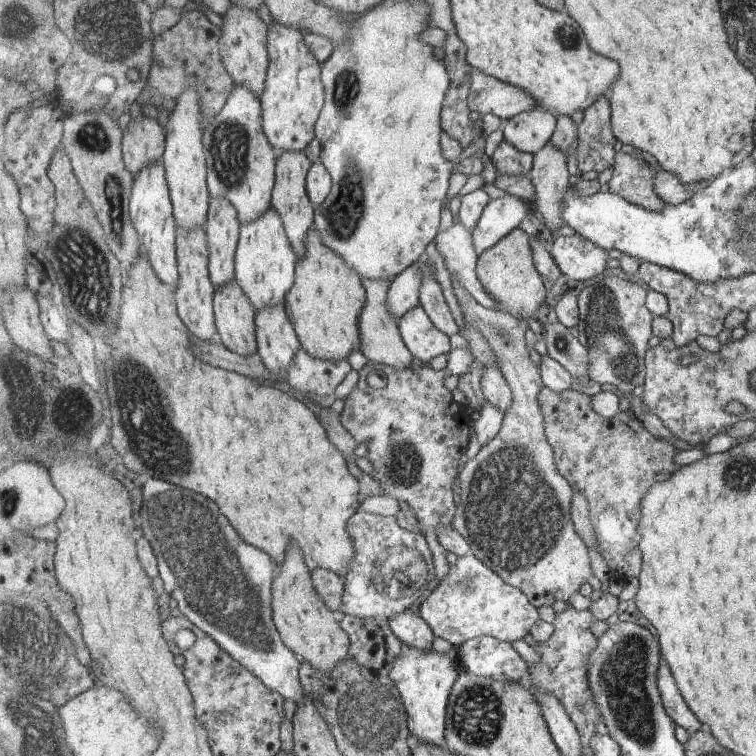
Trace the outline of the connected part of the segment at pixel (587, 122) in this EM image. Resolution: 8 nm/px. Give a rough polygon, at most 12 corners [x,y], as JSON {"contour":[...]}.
{"contour":[[609,97],[599,98],[578,128],[580,174],[614,169]]}

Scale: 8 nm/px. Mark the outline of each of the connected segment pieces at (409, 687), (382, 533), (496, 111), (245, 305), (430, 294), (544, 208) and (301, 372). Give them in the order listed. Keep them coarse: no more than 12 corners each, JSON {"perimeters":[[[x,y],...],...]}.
{"perimeters":[[[405,646],[390,676],[414,742],[450,751],[448,705],[461,670]],[[350,519],[343,615],[389,620],[440,586],[426,537]],[[475,69],[471,111],[511,119],[538,106],[521,88]],[[236,280],[217,289],[222,345],[258,353],[257,313]],[[422,268],[420,304],[444,334],[460,328],[435,278],[435,270]],[[549,142],[529,175],[534,209],[551,233],[566,224],[574,182],[567,156]],[[302,349],[288,383],[330,410],[352,371],[347,360],[325,361]]]}

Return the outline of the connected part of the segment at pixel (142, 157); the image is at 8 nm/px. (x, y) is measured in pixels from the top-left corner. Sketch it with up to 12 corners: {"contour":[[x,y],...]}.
{"contour":[[137,114],[124,132],[123,157],[135,178],[161,163],[166,131]]}

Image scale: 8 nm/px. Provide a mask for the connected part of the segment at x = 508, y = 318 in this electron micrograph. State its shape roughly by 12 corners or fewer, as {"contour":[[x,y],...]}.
{"contour":[[452,279],[515,396],[452,525],[535,607],[593,574],[528,324]]}

